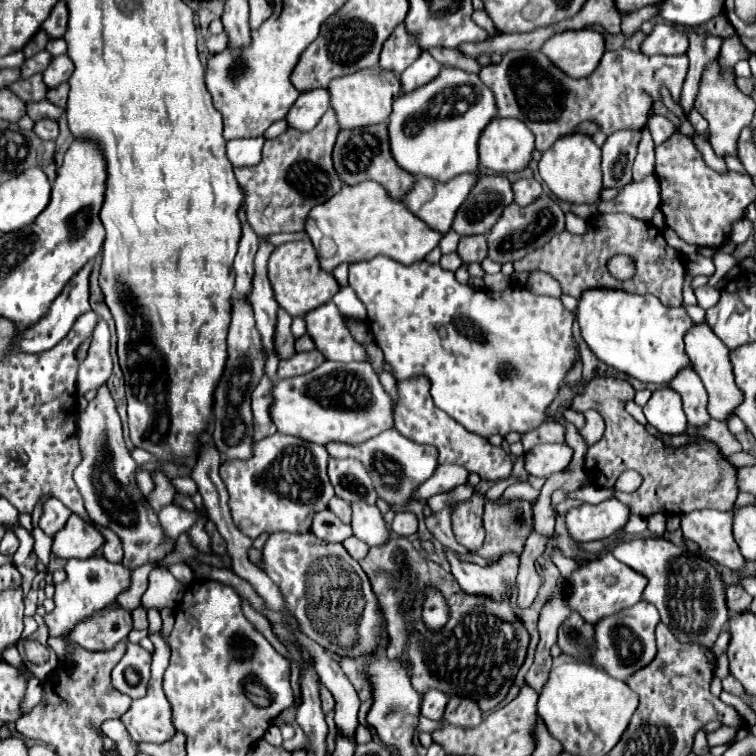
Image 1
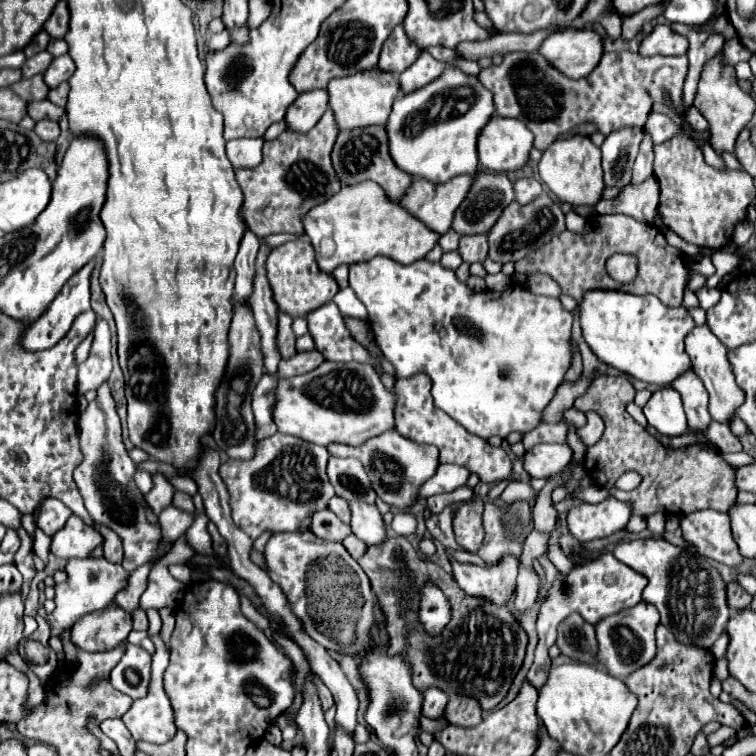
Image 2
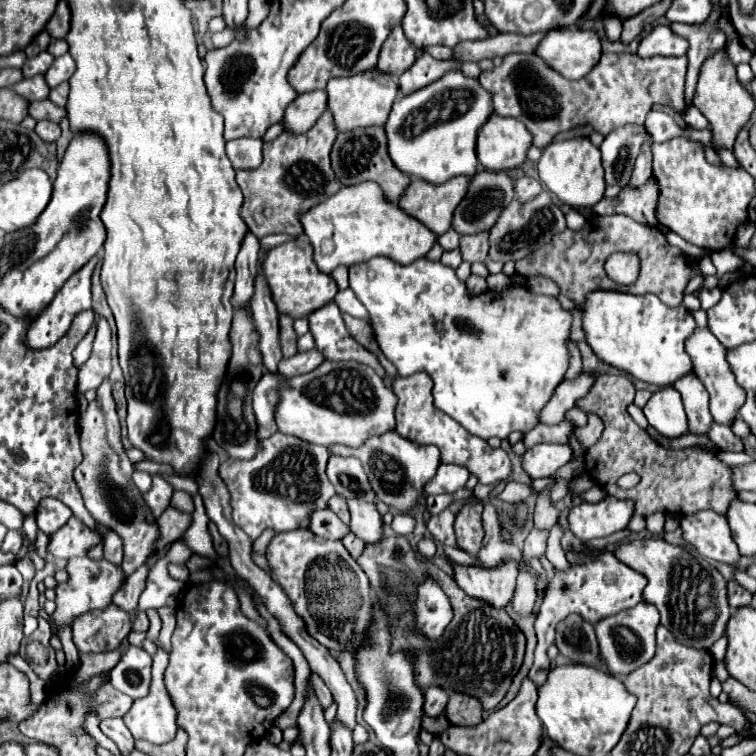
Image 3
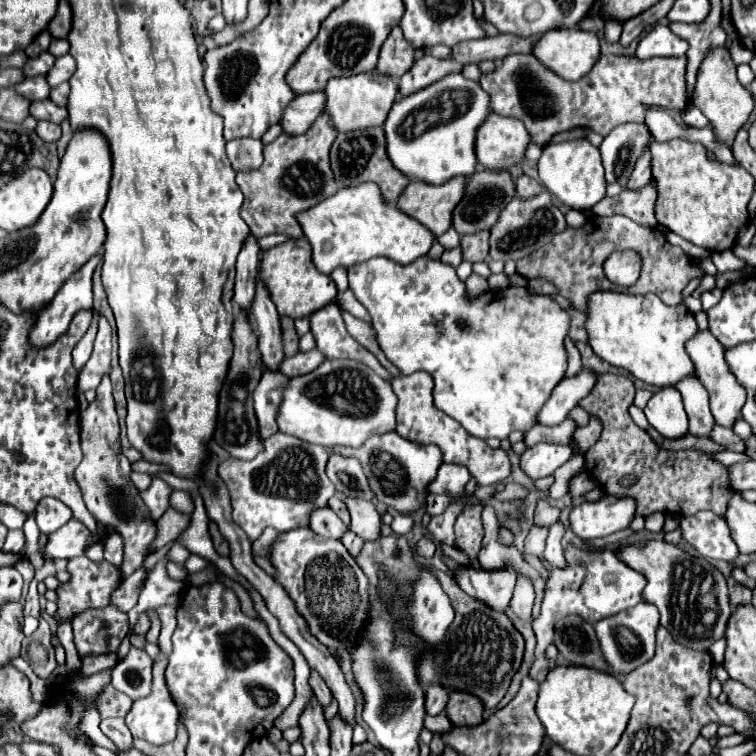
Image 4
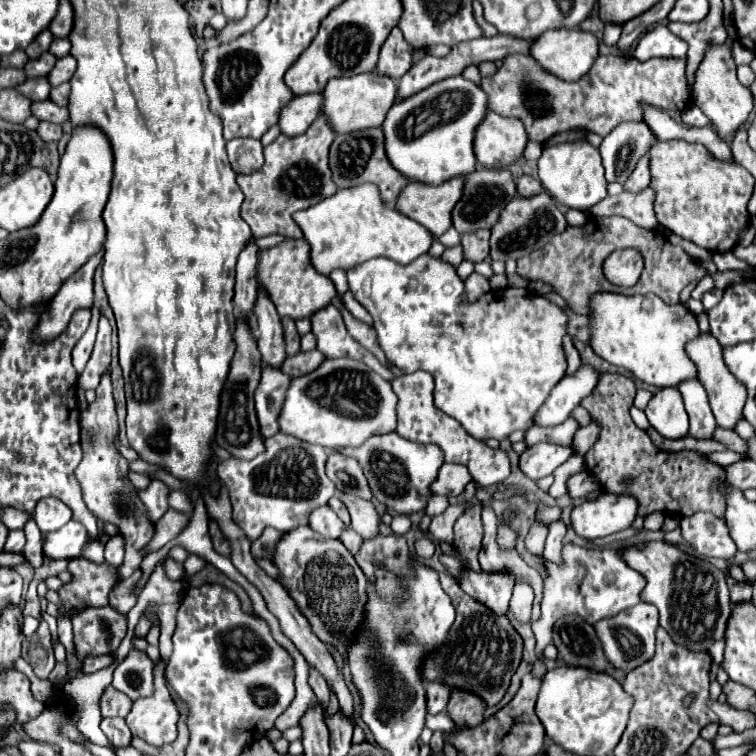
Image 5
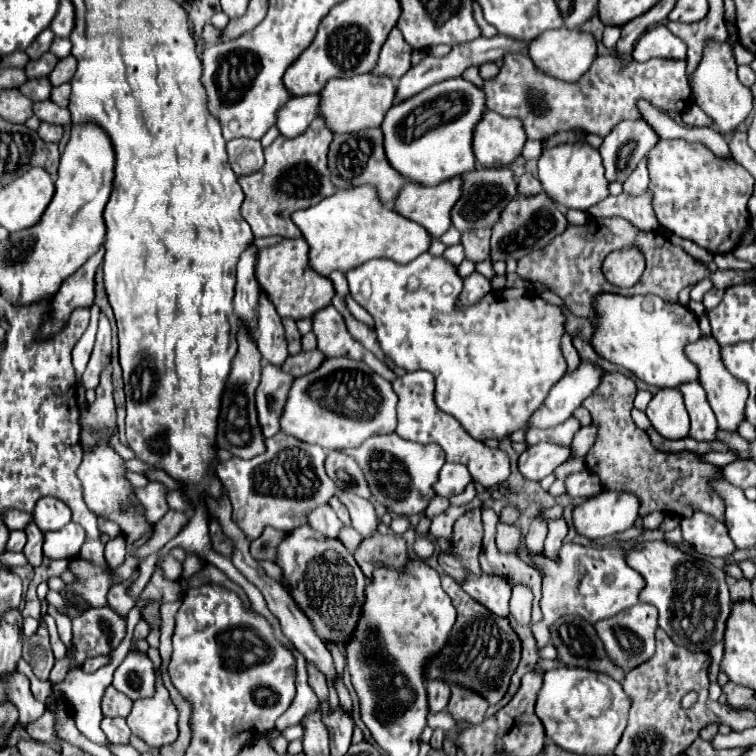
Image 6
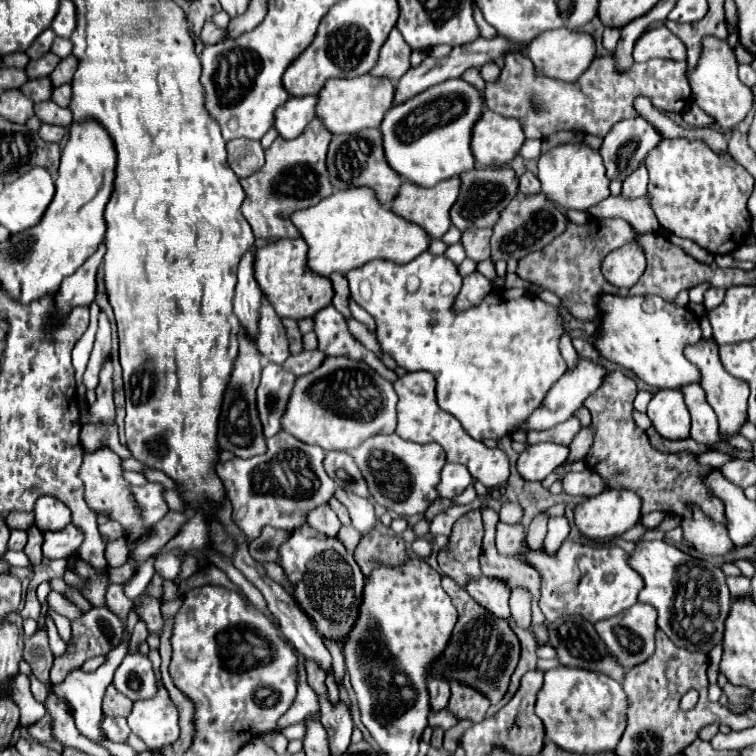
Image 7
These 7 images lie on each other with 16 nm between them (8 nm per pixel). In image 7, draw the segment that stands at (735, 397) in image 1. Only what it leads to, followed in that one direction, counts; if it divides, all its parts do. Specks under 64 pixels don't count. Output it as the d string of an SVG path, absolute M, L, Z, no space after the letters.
M700 340L696 346L692 348L686 348L686 358L700 370L702 374L702 382L700 386L704 388L706 392L706 400L708 404L714 408L716 416L718 416L718 422L720 422L720 432L724 432L726 436L736 436L740 434L740 428L742 424L748 422L748 396L750 396L750 388L744 380L738 380L734 376L730 376L722 364L720 364L720 358L716 354L716 342L710 340Z

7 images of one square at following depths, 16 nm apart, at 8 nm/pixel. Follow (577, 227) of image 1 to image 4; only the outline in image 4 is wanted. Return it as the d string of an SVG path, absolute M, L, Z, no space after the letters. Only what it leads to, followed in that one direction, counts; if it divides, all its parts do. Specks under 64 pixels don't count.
M570 210L566 214L566 222L570 228L582 228L586 224L586 214L580 210Z

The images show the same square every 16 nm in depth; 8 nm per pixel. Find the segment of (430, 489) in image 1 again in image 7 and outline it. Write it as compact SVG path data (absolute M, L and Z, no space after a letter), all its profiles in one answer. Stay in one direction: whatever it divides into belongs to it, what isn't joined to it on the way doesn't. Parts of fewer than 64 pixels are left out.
M446 464L442 470L442 482L440 482L440 496L444 498L456 498L460 496L470 484L474 484L472 474L462 464Z

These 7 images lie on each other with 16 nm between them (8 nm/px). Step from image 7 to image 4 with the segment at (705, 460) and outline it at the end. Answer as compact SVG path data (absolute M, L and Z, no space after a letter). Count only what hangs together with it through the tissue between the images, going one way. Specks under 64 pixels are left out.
M730 450L716 452L712 458L714 458L716 462L720 462L720 464L736 464L736 462L744 462L744 460L748 460L746 454L736 454L736 452L730 452Z

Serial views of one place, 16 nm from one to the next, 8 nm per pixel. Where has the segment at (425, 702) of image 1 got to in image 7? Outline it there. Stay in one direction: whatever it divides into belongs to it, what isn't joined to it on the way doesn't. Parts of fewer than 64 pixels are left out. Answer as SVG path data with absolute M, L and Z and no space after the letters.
M432 676L428 680L428 692L430 692L430 704L432 712L440 712L446 708L450 698L450 682L442 676Z

